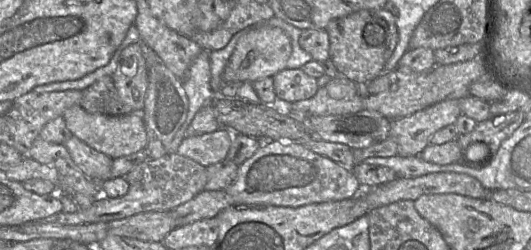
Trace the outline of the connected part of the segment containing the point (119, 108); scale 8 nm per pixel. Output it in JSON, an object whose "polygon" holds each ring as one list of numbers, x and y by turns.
{"polygon":[[104,76,82,91,79,105,88,113,119,116,131,113,119,97,111,76]]}

